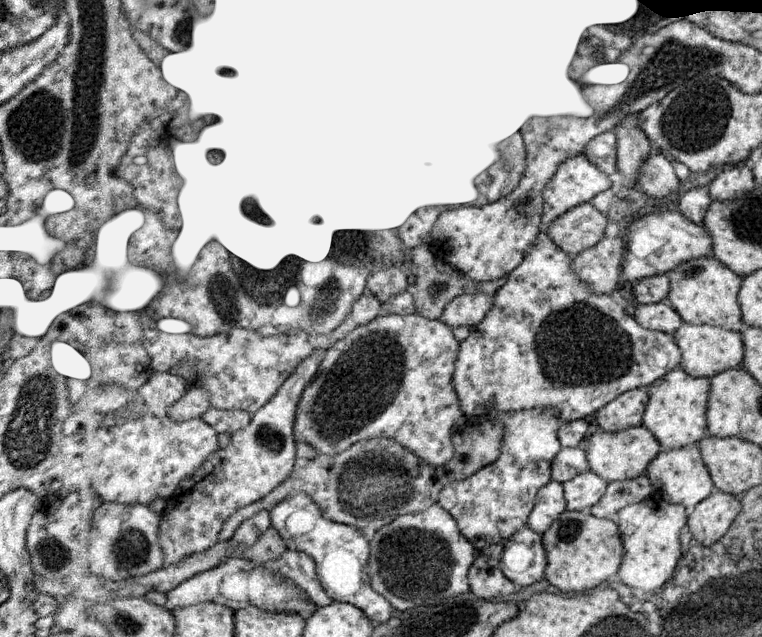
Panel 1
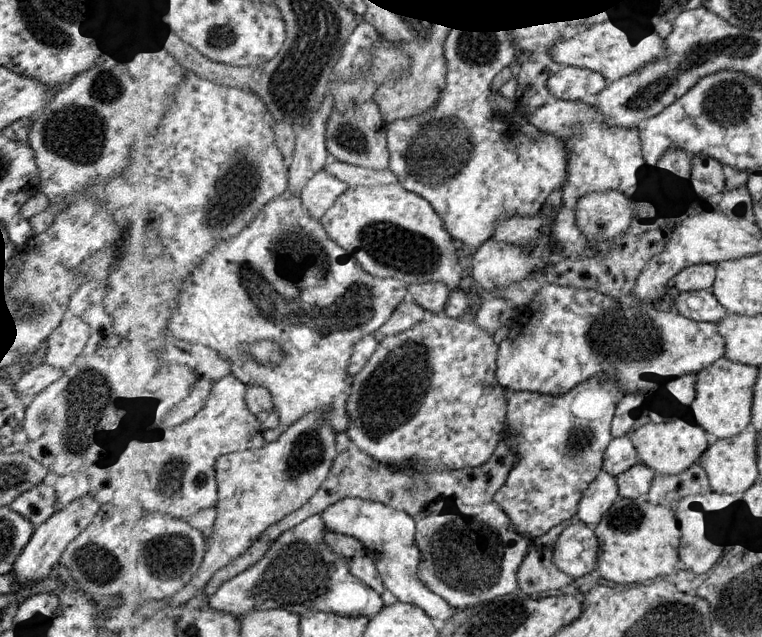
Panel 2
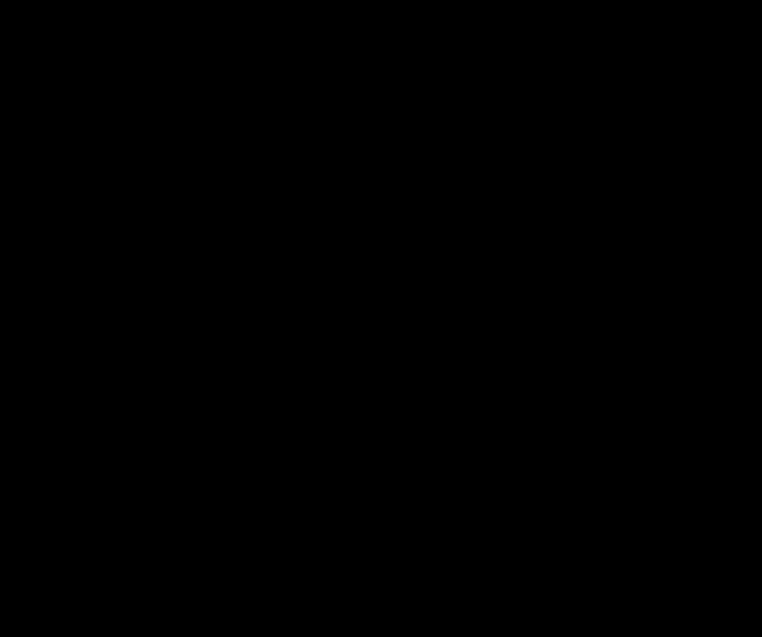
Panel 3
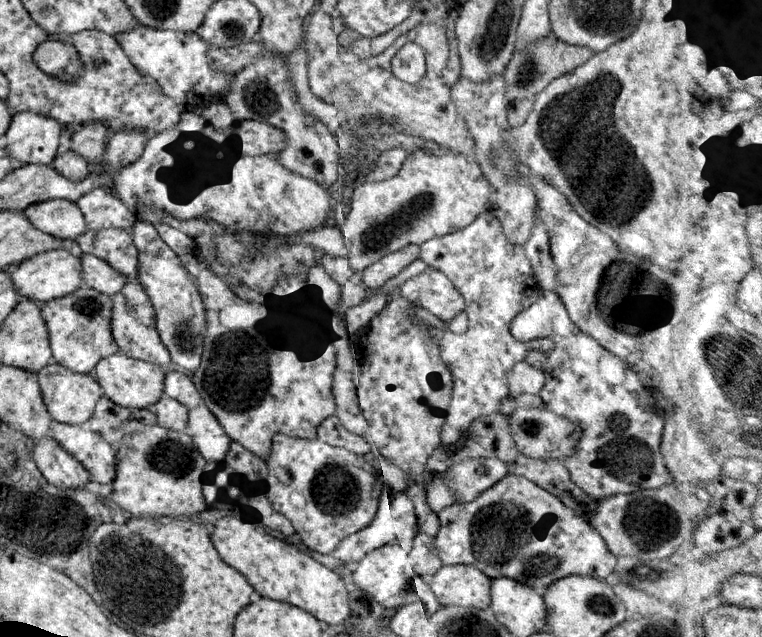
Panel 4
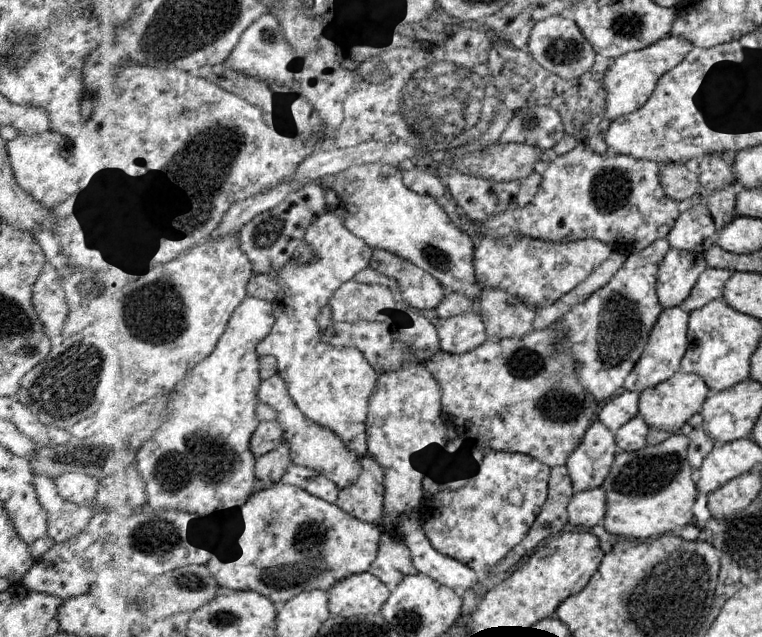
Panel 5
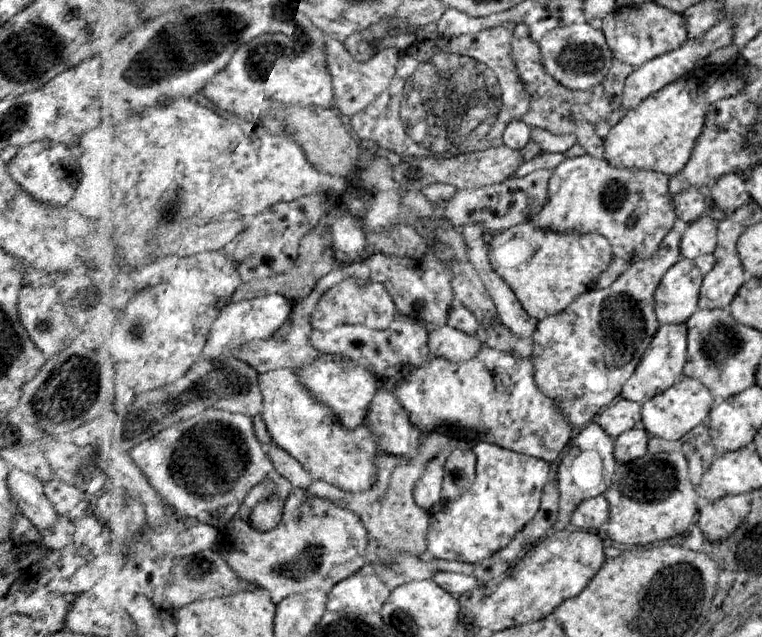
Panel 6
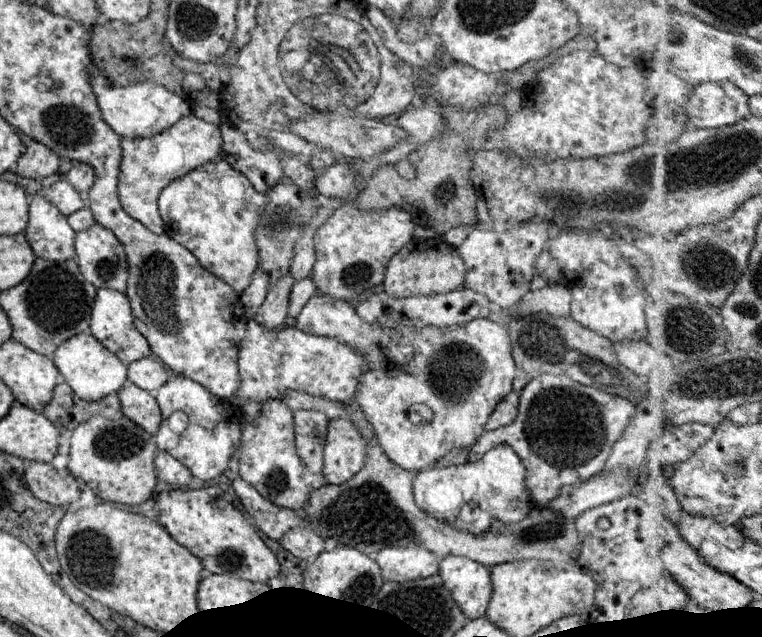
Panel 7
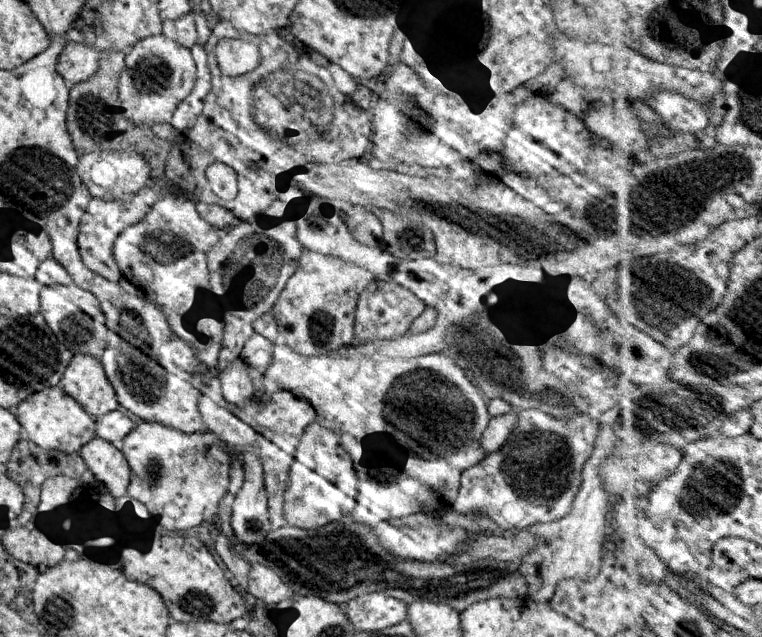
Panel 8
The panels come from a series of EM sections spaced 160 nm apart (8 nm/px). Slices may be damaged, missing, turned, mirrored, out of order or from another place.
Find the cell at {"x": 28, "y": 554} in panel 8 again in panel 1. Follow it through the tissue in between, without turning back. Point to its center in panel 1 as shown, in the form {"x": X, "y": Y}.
{"x": 709, "y": 522}

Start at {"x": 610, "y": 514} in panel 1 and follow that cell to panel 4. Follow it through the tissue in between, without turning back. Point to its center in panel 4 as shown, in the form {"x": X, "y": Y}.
{"x": 105, "y": 419}

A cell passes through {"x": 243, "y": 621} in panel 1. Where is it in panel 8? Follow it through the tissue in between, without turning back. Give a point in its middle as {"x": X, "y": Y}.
{"x": 367, "y": 613}

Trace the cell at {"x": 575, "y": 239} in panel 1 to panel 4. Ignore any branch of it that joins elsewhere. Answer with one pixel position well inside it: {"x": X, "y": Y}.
{"x": 249, "y": 138}

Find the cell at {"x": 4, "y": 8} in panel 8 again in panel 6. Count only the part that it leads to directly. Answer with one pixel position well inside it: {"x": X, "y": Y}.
{"x": 701, "y": 19}

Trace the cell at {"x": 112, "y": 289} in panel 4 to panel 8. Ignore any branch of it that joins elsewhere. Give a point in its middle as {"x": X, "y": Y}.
{"x": 13, "y": 297}

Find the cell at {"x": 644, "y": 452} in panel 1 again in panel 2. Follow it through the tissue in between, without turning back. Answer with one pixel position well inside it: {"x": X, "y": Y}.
{"x": 674, "y": 448}

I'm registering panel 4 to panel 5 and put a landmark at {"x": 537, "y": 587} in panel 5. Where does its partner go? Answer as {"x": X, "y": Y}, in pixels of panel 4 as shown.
{"x": 268, "y": 565}

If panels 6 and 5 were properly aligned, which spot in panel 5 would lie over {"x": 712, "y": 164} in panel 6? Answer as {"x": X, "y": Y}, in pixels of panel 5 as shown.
{"x": 707, "y": 156}

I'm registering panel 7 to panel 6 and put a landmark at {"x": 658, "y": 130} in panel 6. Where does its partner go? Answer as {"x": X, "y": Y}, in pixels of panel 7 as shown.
{"x": 119, "y": 87}

